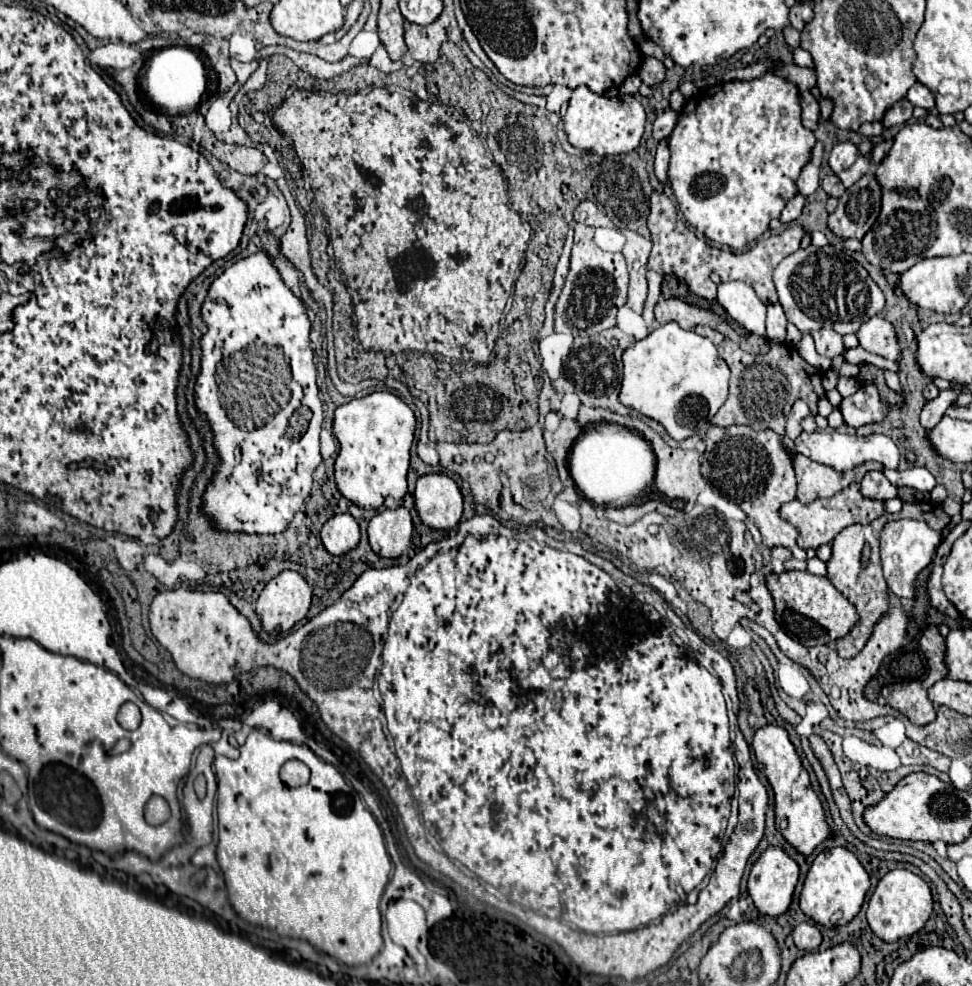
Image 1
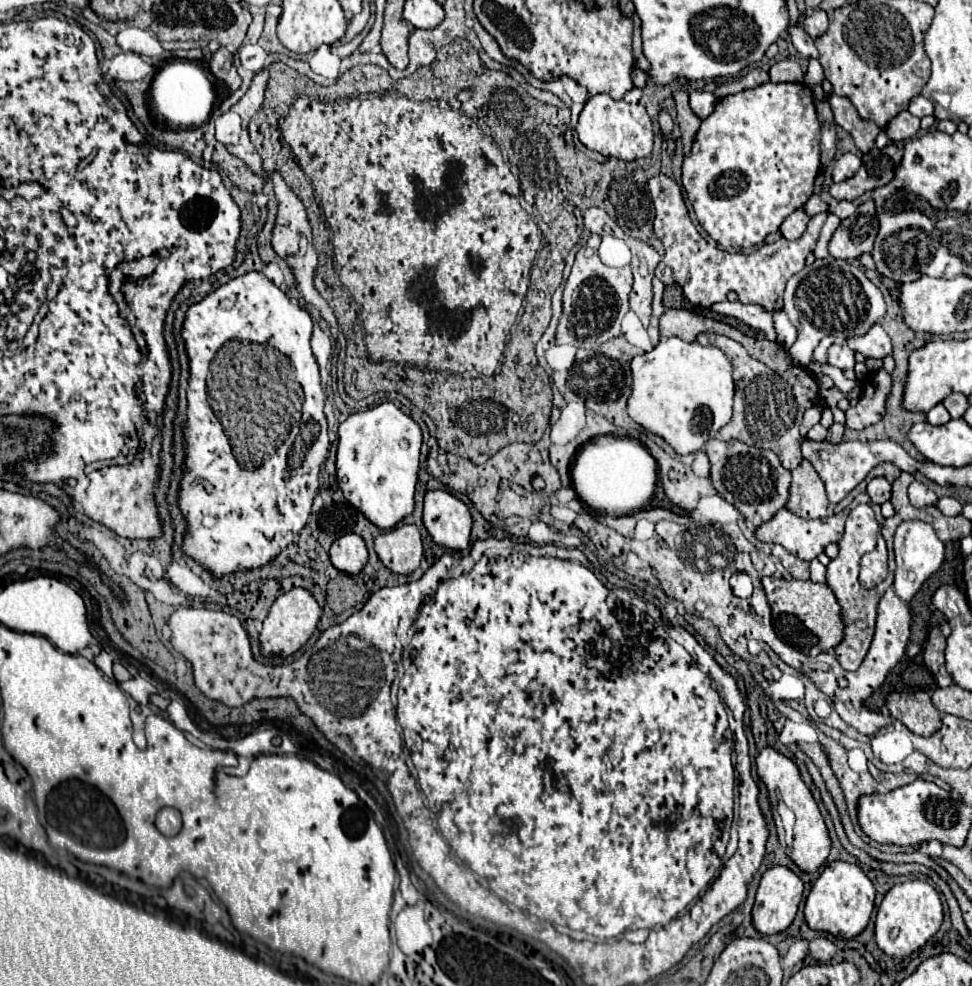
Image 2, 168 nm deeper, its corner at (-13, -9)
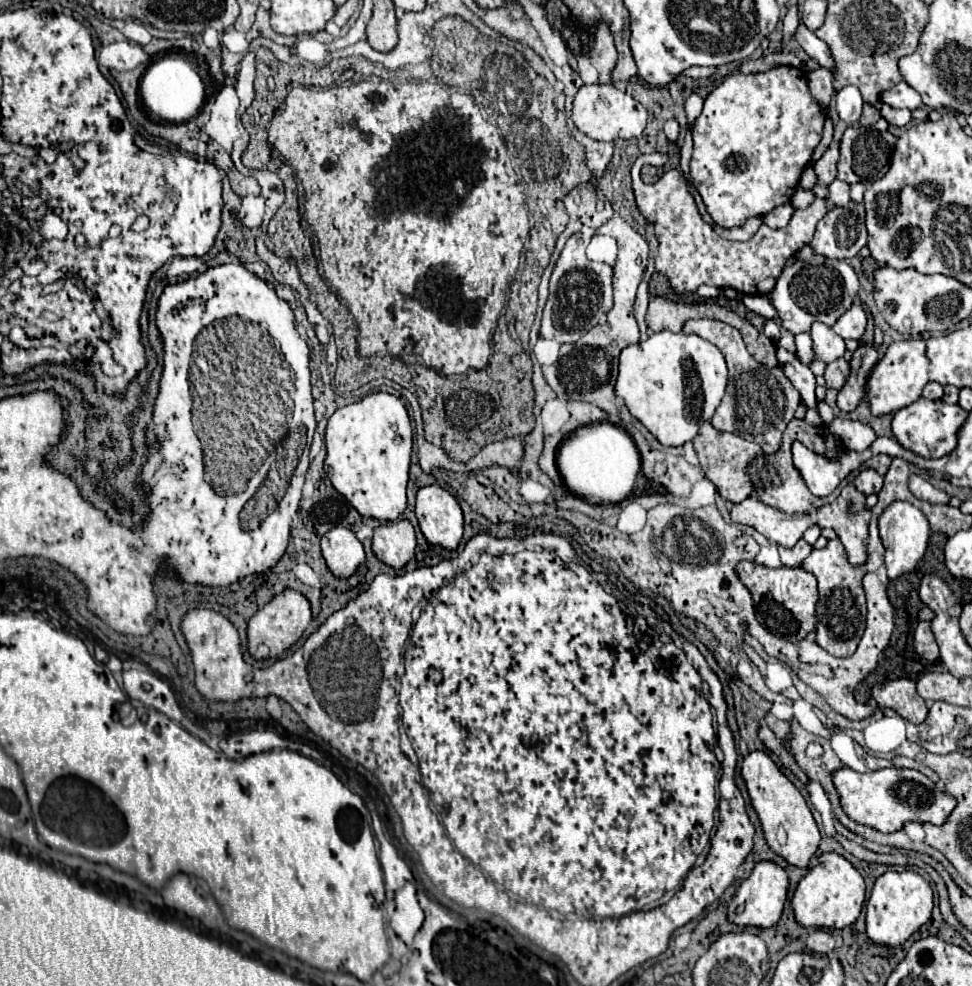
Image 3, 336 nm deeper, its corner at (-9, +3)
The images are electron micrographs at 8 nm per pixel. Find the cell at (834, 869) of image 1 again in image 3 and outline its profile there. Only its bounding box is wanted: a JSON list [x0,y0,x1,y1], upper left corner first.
[790,853,866,929]

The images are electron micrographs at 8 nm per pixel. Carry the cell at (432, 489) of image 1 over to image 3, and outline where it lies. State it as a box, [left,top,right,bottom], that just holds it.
[416,487,462,551]

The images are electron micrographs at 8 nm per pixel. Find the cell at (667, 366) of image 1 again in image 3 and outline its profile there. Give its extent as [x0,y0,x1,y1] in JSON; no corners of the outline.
[614,331,726,447]

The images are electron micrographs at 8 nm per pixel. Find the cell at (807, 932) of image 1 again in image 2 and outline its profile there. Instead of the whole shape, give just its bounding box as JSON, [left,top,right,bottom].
[810,937,836,963]

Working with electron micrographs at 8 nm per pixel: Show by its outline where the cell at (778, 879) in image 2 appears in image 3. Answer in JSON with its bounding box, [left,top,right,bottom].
[728,861,788,929]

